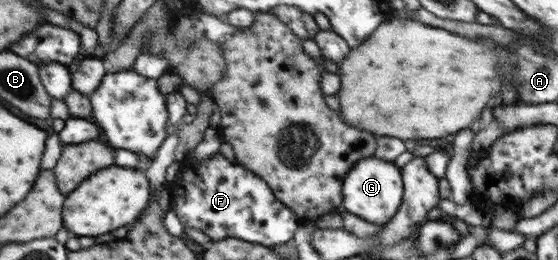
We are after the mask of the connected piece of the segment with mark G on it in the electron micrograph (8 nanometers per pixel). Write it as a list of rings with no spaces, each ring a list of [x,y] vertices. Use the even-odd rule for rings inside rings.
[[[366,157],[358,161],[358,166],[346,173],[346,186],[341,186],[341,204],[346,212],[358,216],[366,222],[382,225],[394,216],[402,201],[402,182],[398,168],[379,158]]]

